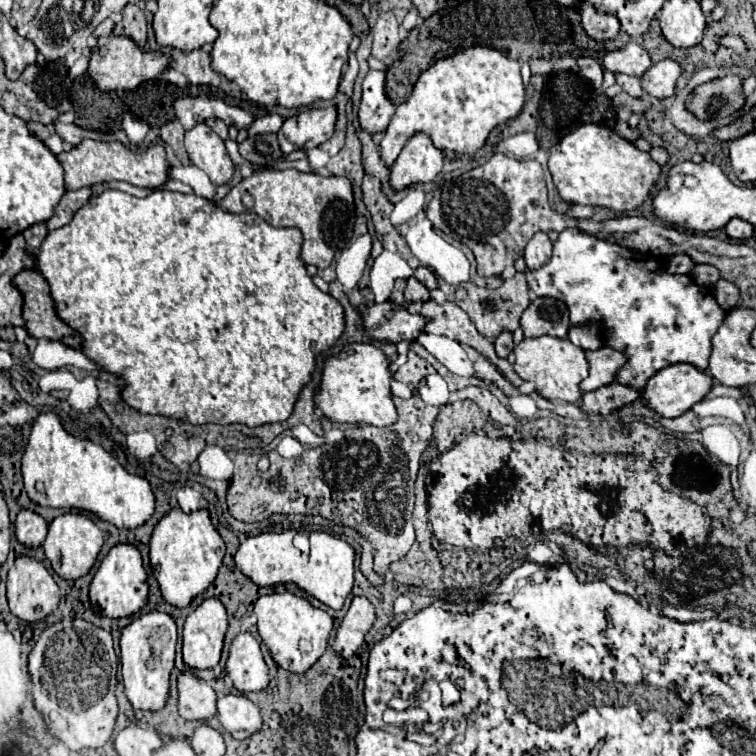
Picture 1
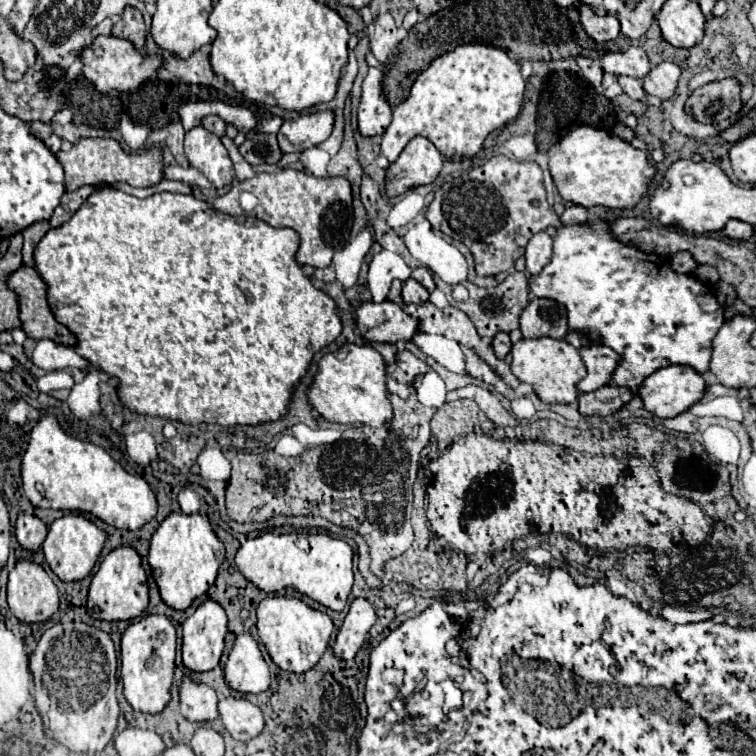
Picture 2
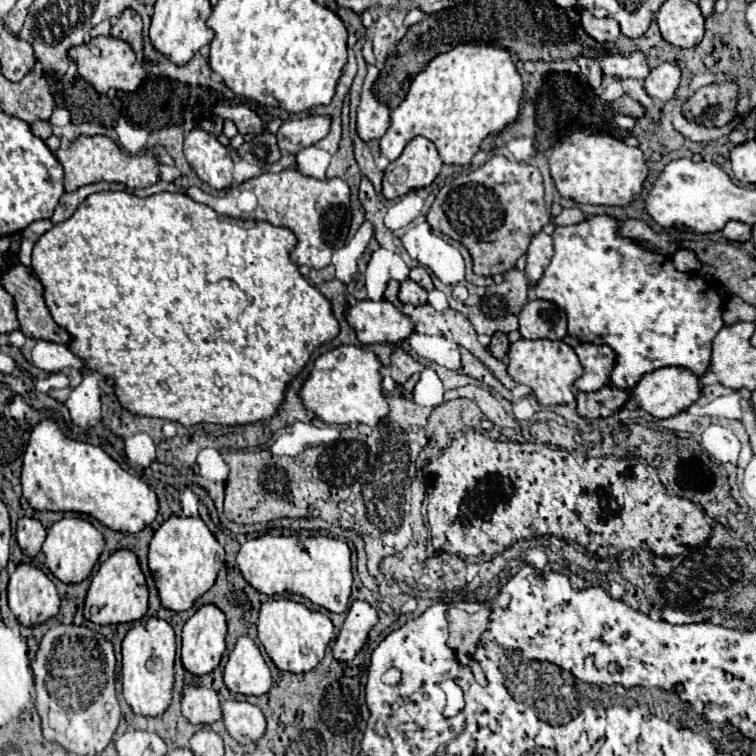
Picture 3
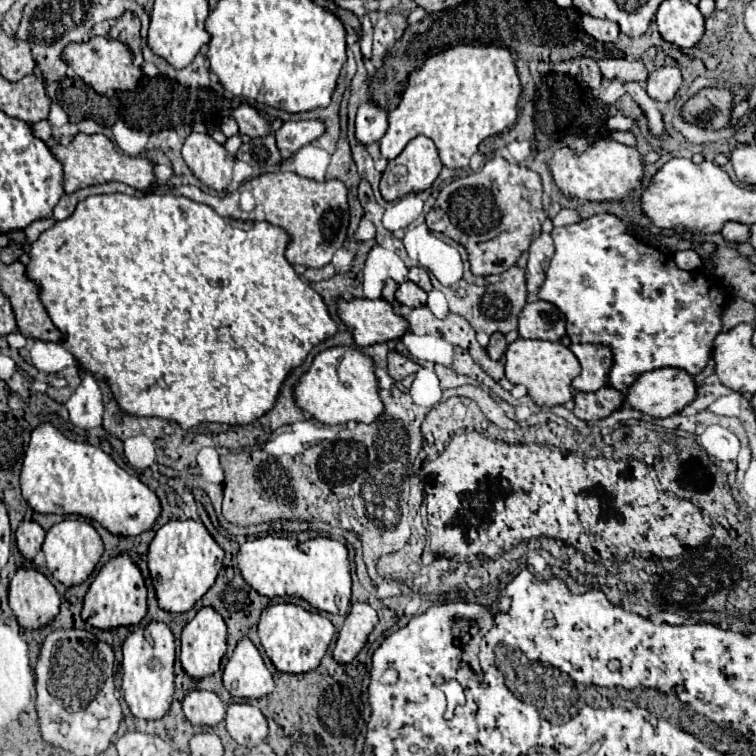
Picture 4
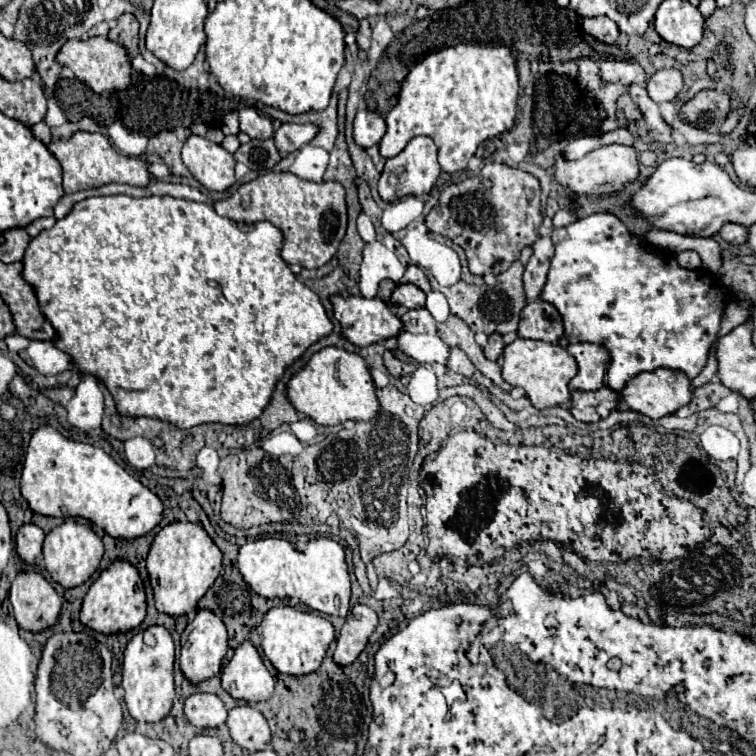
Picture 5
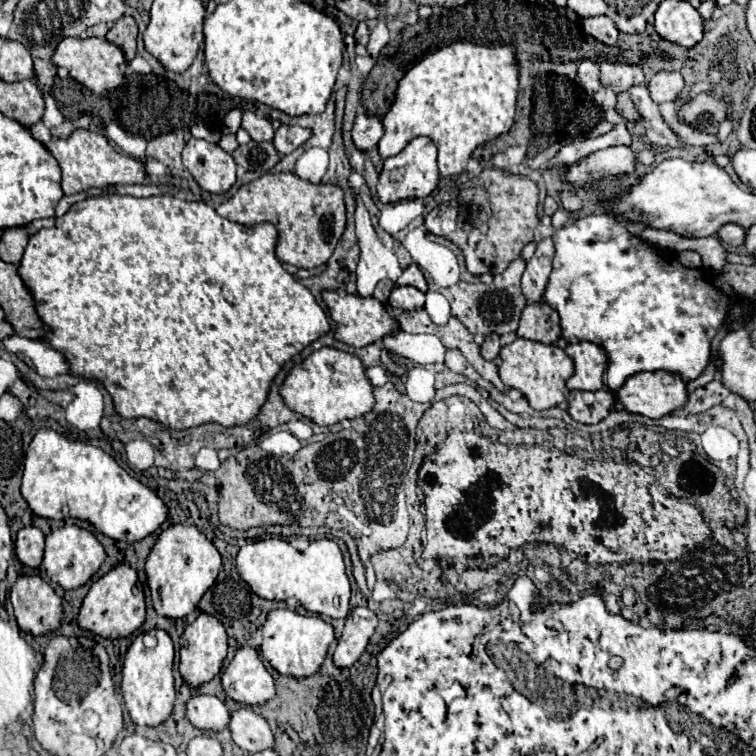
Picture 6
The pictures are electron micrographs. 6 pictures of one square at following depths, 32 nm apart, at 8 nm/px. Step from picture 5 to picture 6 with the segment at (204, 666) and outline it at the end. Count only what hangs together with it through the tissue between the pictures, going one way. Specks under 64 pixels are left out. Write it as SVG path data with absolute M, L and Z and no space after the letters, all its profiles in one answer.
M200 614L192 624L186 626L182 638L180 638L180 674L184 678L184 682L190 688L200 688L202 684L210 682L222 668L222 662L226 658L226 632L224 626L208 614Z

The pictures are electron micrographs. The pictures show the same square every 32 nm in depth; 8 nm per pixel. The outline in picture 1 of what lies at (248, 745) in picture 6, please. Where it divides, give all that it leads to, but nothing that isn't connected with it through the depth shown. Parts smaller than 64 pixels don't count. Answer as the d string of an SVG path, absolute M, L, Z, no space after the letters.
M220 696L218 718L236 740L246 740L262 728L260 708L252 704L246 696Z

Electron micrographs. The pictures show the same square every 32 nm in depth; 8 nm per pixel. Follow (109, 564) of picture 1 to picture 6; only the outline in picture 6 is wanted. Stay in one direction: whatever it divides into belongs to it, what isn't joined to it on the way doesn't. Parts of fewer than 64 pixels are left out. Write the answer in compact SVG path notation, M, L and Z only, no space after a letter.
M120 564L92 584L90 592L82 602L78 614L78 626L108 640L120 640L134 634L142 626L144 616L146 616L146 604L142 584L138 582L138 576L130 566Z

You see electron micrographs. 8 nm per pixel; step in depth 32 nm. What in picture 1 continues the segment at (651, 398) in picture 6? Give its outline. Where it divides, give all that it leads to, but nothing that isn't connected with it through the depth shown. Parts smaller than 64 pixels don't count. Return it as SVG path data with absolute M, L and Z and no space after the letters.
M672 364L668 368L662 368L648 380L648 384L642 390L642 398L646 400L646 406L654 410L658 416L676 418L686 410L690 410L696 402L700 402L710 388L712 388L712 380L706 372L694 368L692 364Z

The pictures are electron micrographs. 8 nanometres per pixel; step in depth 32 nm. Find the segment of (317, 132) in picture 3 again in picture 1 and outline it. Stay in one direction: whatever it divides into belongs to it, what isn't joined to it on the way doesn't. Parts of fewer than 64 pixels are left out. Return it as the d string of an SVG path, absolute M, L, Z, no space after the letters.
M312 108L304 110L294 118L286 118L282 128L278 130L278 142L284 154L288 154L288 142L296 144L302 150L310 150L326 142L336 124L336 108Z

